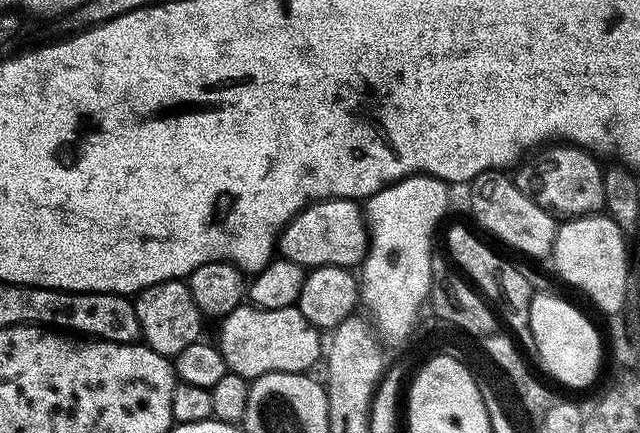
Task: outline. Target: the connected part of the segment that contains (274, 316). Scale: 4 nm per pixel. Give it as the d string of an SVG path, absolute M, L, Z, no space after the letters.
M245 302L237 306L229 316L223 317L219 324L218 347L222 358L226 358L228 371L244 376L249 382L271 372L307 373L319 360L321 363L321 329L314 327L301 314L299 307L266 310Z

